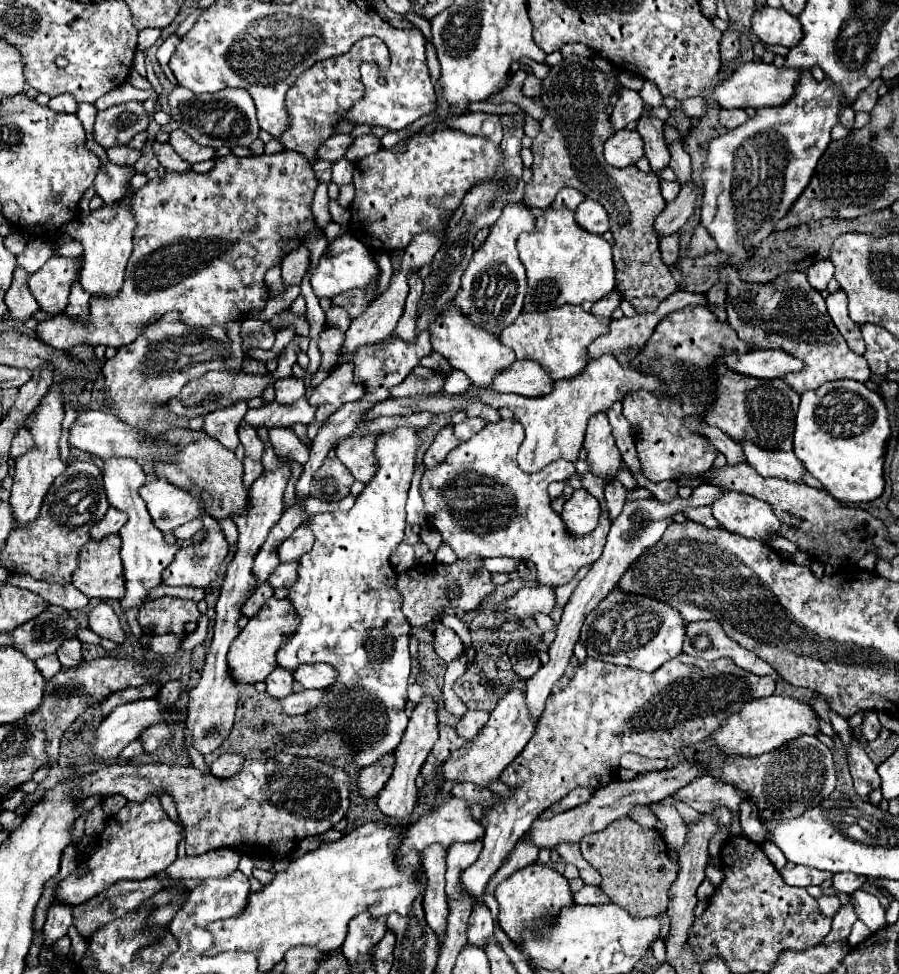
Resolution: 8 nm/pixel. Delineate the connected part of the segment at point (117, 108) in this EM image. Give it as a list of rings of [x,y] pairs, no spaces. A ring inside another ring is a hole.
[[[127,101],[99,111],[95,121],[95,141],[101,147],[127,145],[133,135],[145,131],[149,125],[149,115],[141,101]]]

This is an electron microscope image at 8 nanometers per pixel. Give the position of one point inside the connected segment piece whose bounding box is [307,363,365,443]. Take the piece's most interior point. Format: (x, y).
(339, 388)

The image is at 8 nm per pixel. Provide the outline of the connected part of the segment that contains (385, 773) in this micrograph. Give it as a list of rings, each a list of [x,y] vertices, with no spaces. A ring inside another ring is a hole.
[[[389,753],[385,757],[381,757],[379,761],[375,761],[369,767],[361,769],[359,775],[359,791],[363,797],[375,797],[383,785],[387,783],[387,779],[393,773],[393,765],[395,765],[395,753]]]

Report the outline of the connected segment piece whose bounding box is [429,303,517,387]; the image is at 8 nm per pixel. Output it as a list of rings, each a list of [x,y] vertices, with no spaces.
[[[451,303],[447,307],[447,311],[443,313],[443,317],[439,317],[435,323],[431,323],[429,331],[431,331],[433,349],[437,353],[441,353],[451,363],[451,367],[463,371],[471,379],[471,383],[475,387],[491,387],[493,379],[503,369],[509,369],[517,361],[515,353],[509,347],[503,347],[503,343],[499,343],[499,339],[495,335],[491,335],[491,333],[475,327]]]

